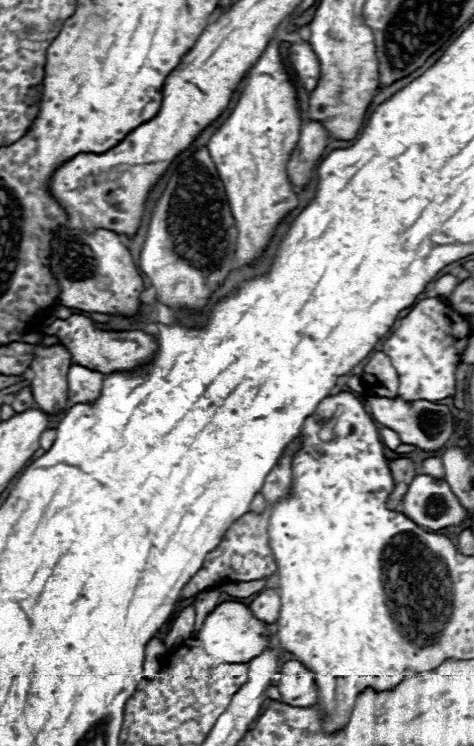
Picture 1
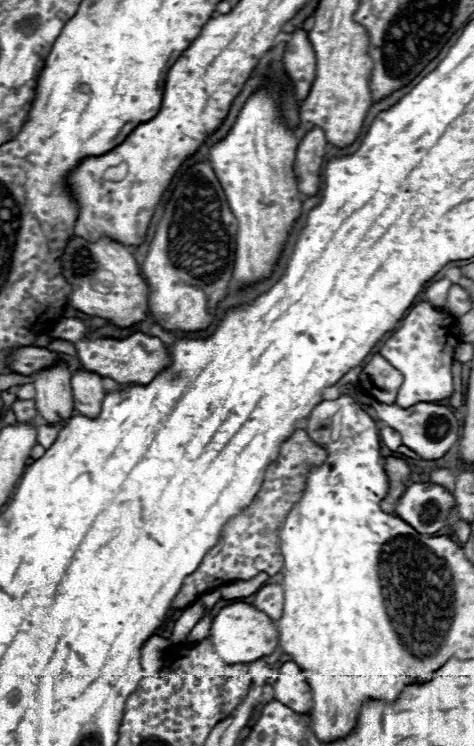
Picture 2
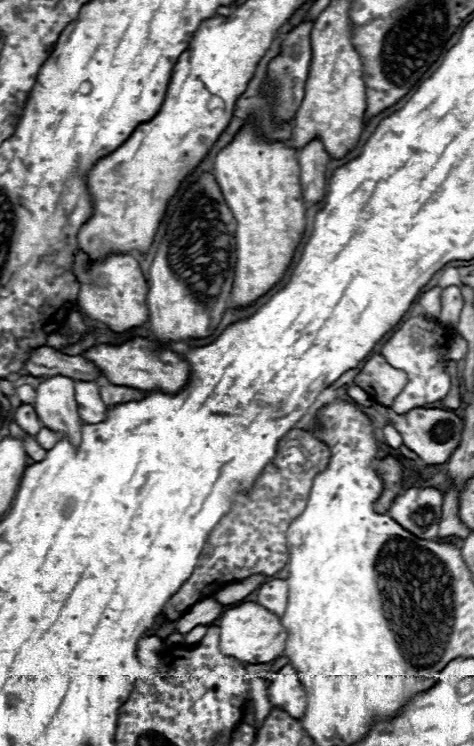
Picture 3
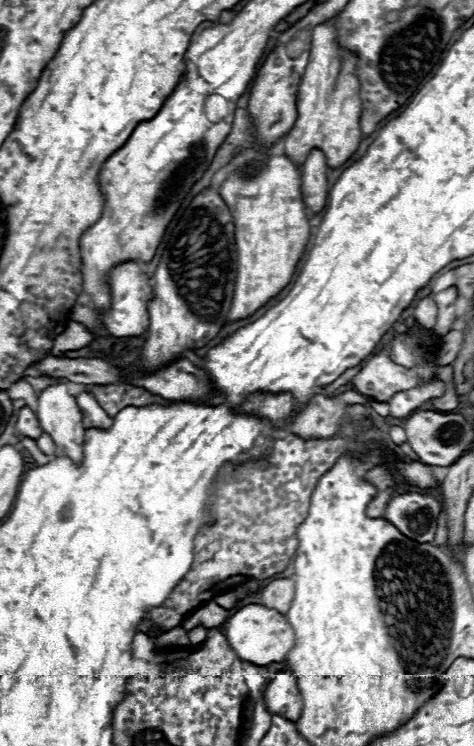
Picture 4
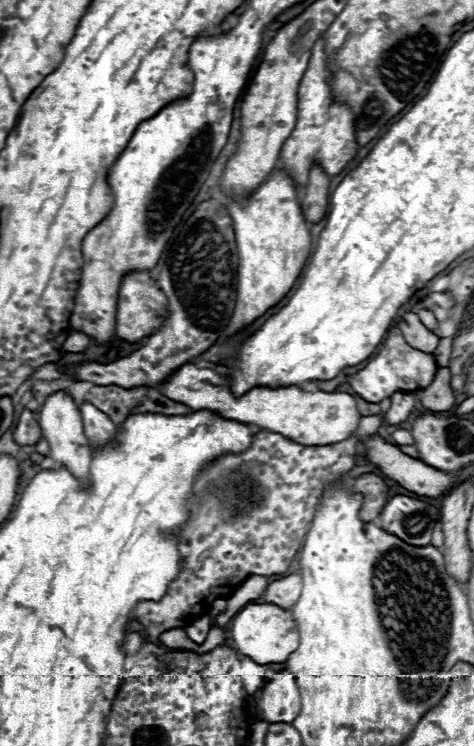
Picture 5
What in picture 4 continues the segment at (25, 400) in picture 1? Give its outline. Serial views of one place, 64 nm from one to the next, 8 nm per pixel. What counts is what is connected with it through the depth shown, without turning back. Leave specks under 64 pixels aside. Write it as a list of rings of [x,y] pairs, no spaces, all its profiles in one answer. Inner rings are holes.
[[[28,406],[20,408],[20,412],[18,412],[16,432],[18,432],[18,434],[22,434],[22,436],[28,436],[28,438],[32,438],[32,440],[38,440],[38,438],[40,438],[40,434],[42,434],[40,422],[38,422],[36,414],[34,414]]]

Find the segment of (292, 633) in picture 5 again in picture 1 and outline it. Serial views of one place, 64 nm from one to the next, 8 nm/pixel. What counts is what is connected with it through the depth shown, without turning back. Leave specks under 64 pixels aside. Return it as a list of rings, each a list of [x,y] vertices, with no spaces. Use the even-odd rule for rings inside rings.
[[[224,602],[216,606],[212,614],[206,618],[198,634],[198,642],[206,650],[206,654],[218,664],[244,664],[260,656],[260,652],[264,652],[264,648],[270,646],[272,636],[266,622],[258,620],[246,604]]]

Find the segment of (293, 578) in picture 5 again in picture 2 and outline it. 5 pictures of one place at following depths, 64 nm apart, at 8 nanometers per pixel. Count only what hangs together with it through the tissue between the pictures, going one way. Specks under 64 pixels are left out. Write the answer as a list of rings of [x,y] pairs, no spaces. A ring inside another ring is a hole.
[[[266,584],[256,592],[254,606],[266,612],[272,620],[278,620],[284,610],[284,588],[282,584]]]

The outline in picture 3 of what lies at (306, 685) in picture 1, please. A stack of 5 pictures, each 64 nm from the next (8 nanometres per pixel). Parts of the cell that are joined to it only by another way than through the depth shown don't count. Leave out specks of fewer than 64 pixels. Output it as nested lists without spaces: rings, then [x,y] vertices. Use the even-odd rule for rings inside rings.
[[[284,666],[268,686],[272,706],[284,708],[292,718],[302,718],[306,712],[306,694],[296,670]]]

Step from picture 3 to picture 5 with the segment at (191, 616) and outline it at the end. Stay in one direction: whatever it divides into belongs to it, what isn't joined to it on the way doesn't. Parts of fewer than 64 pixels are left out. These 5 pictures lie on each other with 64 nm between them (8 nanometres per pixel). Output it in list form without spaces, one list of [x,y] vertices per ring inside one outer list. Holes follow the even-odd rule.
[[[249,576],[227,599],[227,609],[223,614],[219,614],[214,619],[211,619],[212,625],[225,627],[230,619],[240,611],[247,603],[261,596],[261,579],[254,576]]]

